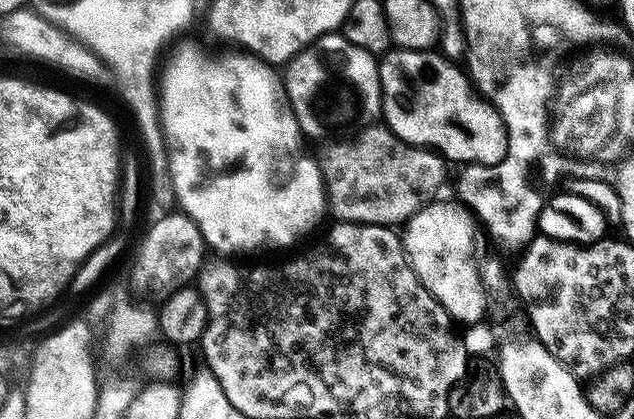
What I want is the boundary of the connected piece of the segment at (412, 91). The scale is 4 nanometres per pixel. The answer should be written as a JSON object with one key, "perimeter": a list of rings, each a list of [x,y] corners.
{"perimeter":[[[393,48],[380,55],[384,125],[403,141],[426,147],[450,163],[497,165],[504,160],[509,143],[499,112],[475,92],[468,73],[458,63],[457,67],[435,51]]]}

